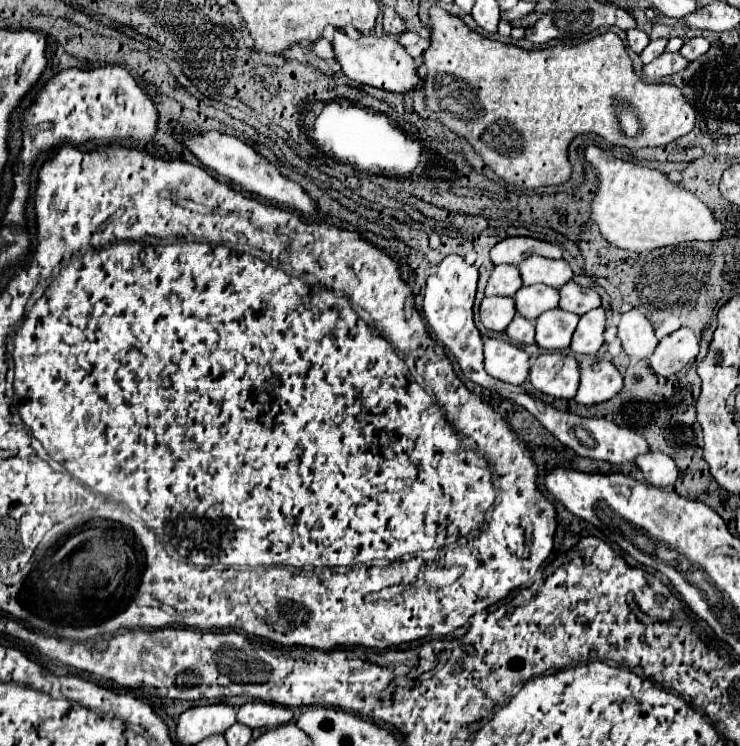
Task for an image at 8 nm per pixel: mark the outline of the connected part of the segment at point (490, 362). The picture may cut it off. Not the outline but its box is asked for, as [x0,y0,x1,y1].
[484,338,528,384]

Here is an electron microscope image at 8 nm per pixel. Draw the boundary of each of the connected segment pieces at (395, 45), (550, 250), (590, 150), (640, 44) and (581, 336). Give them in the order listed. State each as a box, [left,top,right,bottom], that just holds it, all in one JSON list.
[[334,30,420,92],[490,238,562,266],[584,146,724,252],[626,28,650,54],[570,308,606,354]]

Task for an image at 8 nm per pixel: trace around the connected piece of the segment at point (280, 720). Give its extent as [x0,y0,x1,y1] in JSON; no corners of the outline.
[238,702,294,728]

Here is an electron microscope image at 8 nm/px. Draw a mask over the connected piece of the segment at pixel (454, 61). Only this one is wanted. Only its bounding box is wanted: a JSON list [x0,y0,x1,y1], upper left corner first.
[424,6,696,190]

